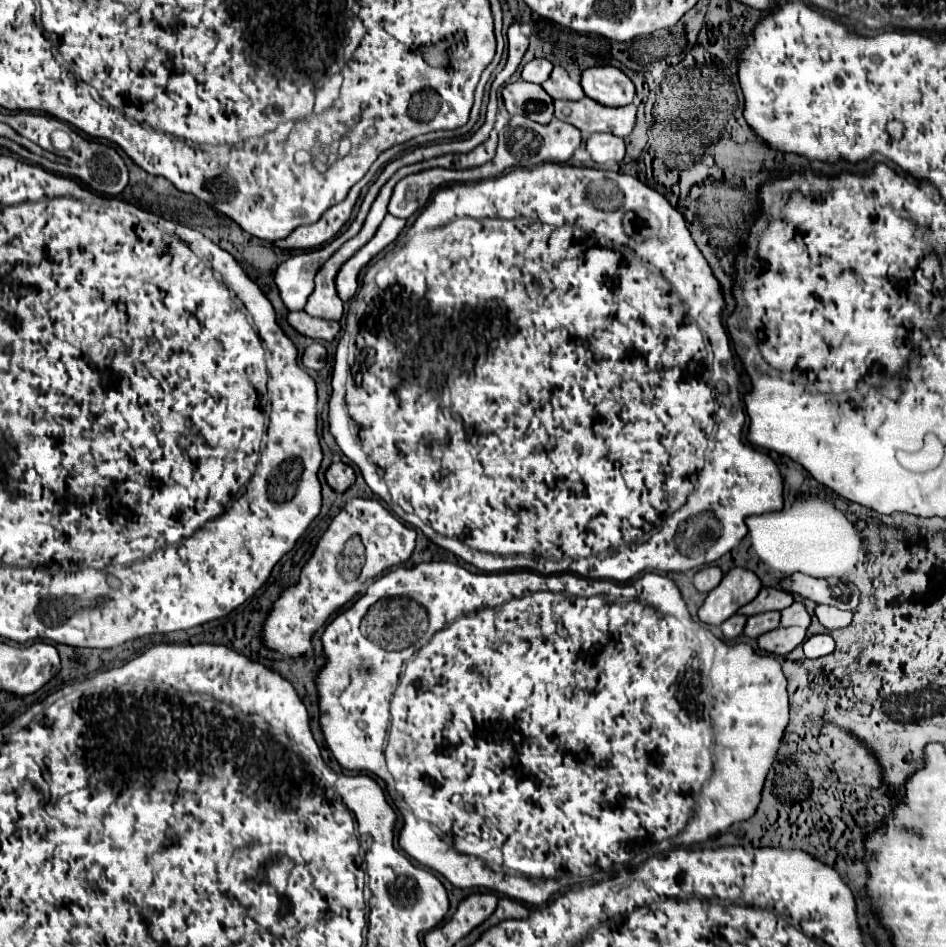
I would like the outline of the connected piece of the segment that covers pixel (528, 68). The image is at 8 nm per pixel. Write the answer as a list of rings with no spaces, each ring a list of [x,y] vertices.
[[[536,58],[522,68],[522,80],[542,84],[544,80],[548,80],[550,72],[552,72],[552,62],[548,62],[544,58]]]

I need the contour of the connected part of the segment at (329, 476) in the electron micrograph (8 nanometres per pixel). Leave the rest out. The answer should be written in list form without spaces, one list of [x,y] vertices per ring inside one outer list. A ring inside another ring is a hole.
[[[334,462],[330,464],[330,468],[324,472],[324,478],[328,482],[328,486],[334,490],[334,492],[346,492],[354,480],[356,480],[356,474],[354,470],[344,464],[344,462]]]

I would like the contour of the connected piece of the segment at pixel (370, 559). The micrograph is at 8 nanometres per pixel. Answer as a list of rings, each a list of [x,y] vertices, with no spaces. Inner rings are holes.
[[[354,498],[352,502],[348,502],[346,508],[342,508],[342,512],[332,520],[328,530],[318,540],[312,558],[302,568],[298,584],[282,590],[278,600],[268,610],[268,616],[262,624],[262,634],[260,634],[262,644],[268,650],[274,650],[286,658],[306,658],[308,652],[312,650],[312,636],[316,634],[316,630],[320,630],[336,610],[340,610],[360,590],[364,590],[364,582],[376,578],[388,568],[408,562],[408,558],[414,552],[416,538],[416,530],[410,526],[404,526],[400,519],[386,510],[378,500]],[[354,534],[360,536],[366,548],[366,562],[360,578],[354,582],[346,582],[340,578],[336,570],[336,562],[340,558],[340,552],[346,540]]]

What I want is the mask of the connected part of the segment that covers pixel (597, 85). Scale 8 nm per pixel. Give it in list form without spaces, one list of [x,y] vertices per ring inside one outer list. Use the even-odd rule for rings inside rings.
[[[594,66],[582,72],[582,90],[604,106],[626,106],[634,100],[634,84],[614,66]]]

